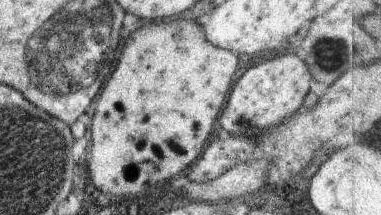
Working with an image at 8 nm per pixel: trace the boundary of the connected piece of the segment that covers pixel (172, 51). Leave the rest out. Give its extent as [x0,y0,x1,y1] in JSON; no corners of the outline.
[83,19,239,197]

